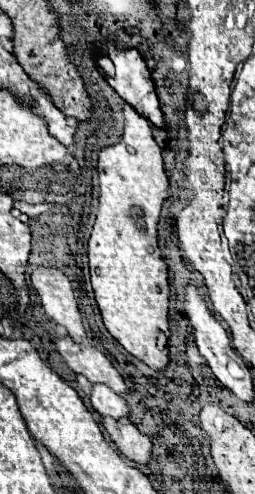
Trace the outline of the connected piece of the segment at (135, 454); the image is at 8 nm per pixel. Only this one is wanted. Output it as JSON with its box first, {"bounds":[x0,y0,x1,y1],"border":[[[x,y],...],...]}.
{"bounds":[104,418,152,464],"border":[[[104,418],[104,428],[108,430],[110,438],[118,446],[118,450],[136,464],[148,464],[152,456],[152,442],[146,434],[142,434],[128,418],[114,420],[114,418]]]}

